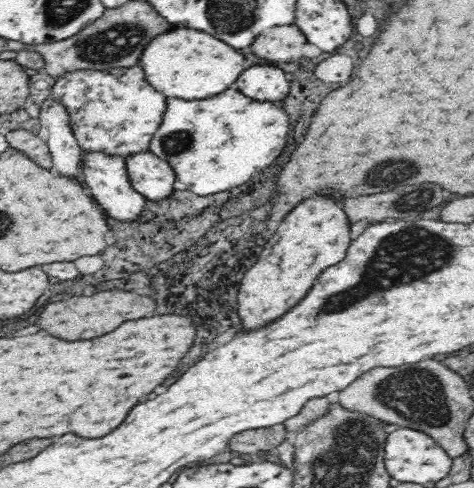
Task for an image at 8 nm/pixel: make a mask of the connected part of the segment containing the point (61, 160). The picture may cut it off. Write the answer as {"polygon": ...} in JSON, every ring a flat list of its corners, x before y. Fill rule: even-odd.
{"polygon":[[50,97,40,105,41,126,45,126,49,131,49,139,46,143,53,162,53,172,77,180,83,166,83,152,68,125,66,106,57,104]]}

